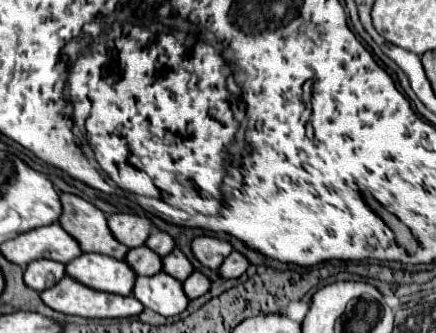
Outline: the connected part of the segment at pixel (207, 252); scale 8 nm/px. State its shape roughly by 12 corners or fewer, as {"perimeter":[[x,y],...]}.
{"perimeter":[[199,236],[191,244],[193,256],[217,270],[231,254],[231,244]]}

